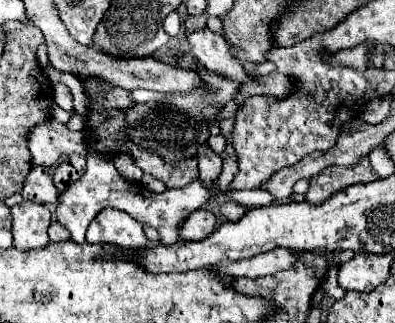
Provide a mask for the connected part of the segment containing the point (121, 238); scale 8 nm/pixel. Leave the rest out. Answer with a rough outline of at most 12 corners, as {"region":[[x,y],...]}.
{"region":[[118,209],[98,213],[86,241],[122,249],[148,245],[142,225]]}

